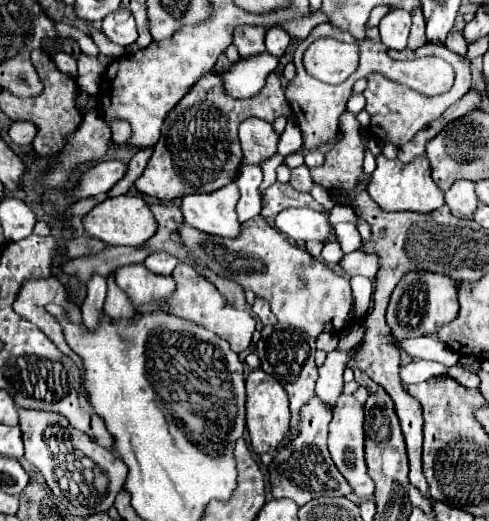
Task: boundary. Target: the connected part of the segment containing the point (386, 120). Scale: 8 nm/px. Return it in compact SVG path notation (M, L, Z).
M424 44L422 48L418 50L390 50L390 56L394 60L412 60L412 58L420 58L420 56L440 56L444 58L446 62L450 64L456 64L456 80L454 80L454 86L446 92L446 94L440 94L440 96L420 96L418 92L402 86L402 84L396 84L388 78L382 78L380 74L372 74L368 76L368 88L364 92L366 96L366 110L371 116L370 127L368 131L373 137L381 141L383 144L392 143L401 147L410 142L414 138L414 134L418 130L422 130L426 124L430 124L432 120L440 118L442 112L452 106L456 100L460 100L468 90L470 90L470 64L468 62L462 62L462 56L460 54L454 54L450 52L446 46L442 44Z

